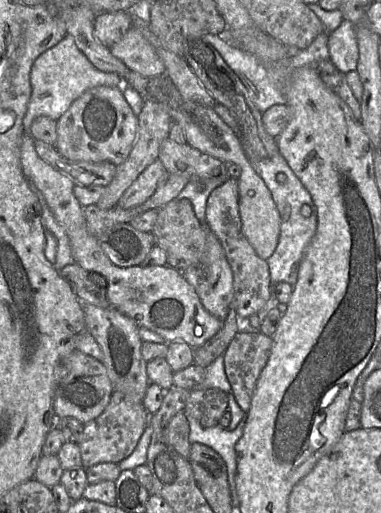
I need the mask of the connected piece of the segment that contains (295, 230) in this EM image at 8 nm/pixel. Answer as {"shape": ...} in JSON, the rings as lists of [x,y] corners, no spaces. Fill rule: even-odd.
{"shape":[[[280,153],[273,157],[251,161],[250,163],[269,189],[281,218],[278,244],[274,253],[266,260],[271,281],[271,301],[273,302],[272,290],[277,283],[285,282],[293,287],[296,284],[304,251],[316,233],[317,211],[310,193],[293,173]],[[279,173],[283,173],[287,177],[287,180],[283,184],[277,181],[276,177]],[[303,205],[307,205],[311,209],[311,214],[307,218],[300,214],[300,208]]]}

